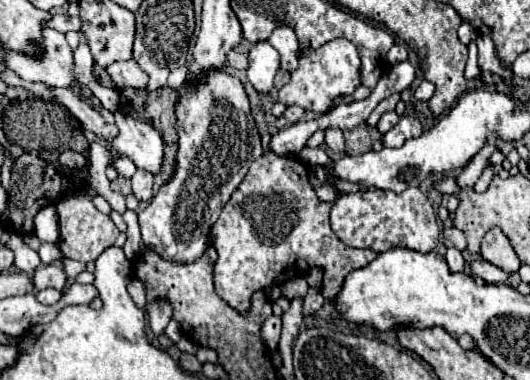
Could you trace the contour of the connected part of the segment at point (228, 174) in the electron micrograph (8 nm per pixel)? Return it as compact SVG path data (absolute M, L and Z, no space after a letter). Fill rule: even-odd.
M208 70L198 82L186 80L184 90L178 90L180 98L174 106L176 112L176 130L178 130L178 170L170 182L166 182L160 192L152 198L152 202L138 212L138 222L142 230L142 246L154 250L164 260L190 264L196 262L206 252L206 236L208 230L218 220L222 206L230 200L232 192L244 180L250 164L262 156L260 134L256 130L254 118L250 114L248 96L240 84L240 80L226 70Z

